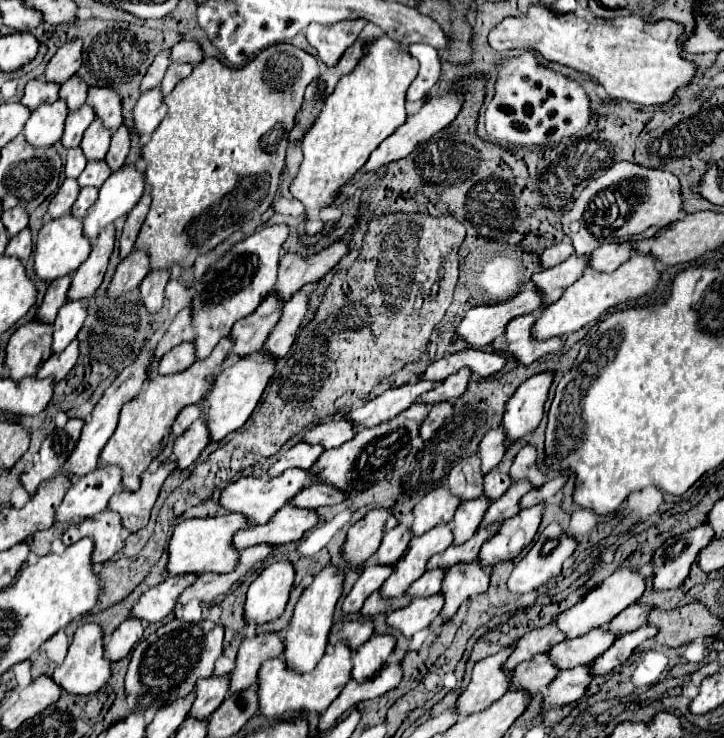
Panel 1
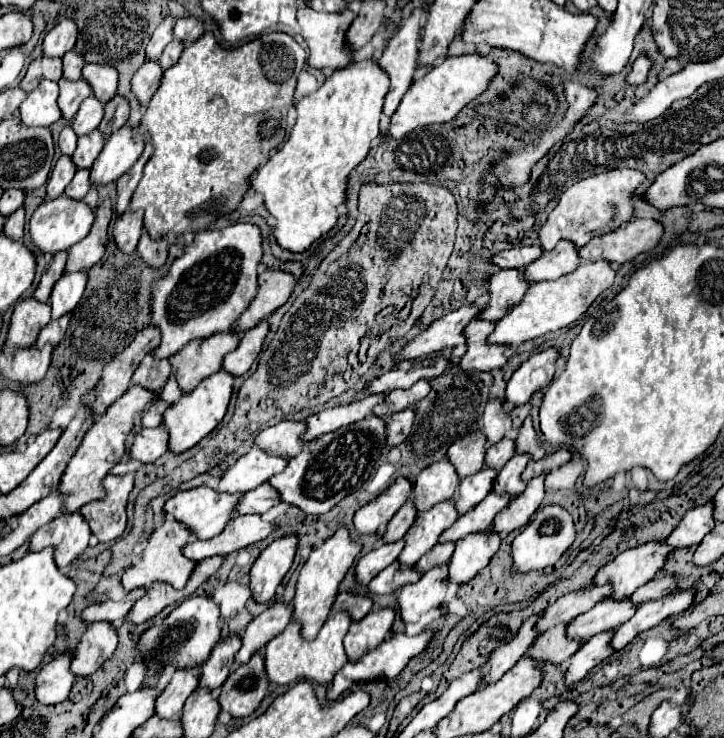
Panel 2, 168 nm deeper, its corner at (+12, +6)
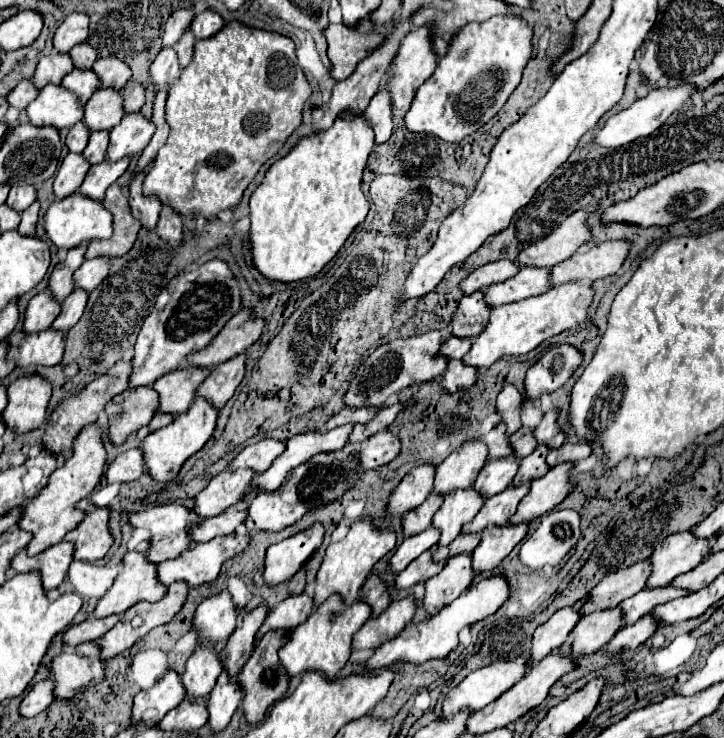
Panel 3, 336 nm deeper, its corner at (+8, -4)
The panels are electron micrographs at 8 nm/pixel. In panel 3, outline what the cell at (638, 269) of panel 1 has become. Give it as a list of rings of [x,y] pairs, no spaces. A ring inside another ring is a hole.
[[[566,282],[566,284],[554,286],[546,294],[512,302],[512,304],[502,304],[492,310],[488,326],[484,328],[484,332],[480,332],[480,336],[476,336],[468,356],[464,356],[464,364],[474,366],[478,370],[486,370],[502,356],[520,356],[534,350],[544,340],[560,332],[574,330],[582,322],[586,322],[592,300],[594,300],[594,288],[590,284]]]

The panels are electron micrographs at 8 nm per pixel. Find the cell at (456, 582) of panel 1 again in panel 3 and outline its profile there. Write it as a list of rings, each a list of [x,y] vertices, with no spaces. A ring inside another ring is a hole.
[[[526,524],[484,528],[484,532],[480,532],[480,544],[472,552],[472,572],[480,574],[484,570],[494,570],[526,536],[526,530]]]

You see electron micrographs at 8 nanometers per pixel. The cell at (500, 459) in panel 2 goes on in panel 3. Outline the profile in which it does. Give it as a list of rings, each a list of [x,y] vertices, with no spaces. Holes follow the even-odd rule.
[[[520,428],[518,432],[514,432],[510,436],[510,446],[512,446],[512,454],[516,458],[526,458],[538,444],[536,444],[536,440],[532,436],[532,430]]]

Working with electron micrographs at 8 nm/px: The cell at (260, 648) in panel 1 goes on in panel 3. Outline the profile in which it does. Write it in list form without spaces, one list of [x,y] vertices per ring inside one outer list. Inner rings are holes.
[[[298,594],[298,596],[290,596],[290,598],[282,600],[282,602],[266,616],[262,628],[260,628],[258,634],[256,634],[256,642],[258,642],[266,632],[270,632],[270,630],[278,630],[278,628],[282,628],[282,630],[286,630],[286,632],[294,630],[300,622],[304,622],[304,620],[310,616],[312,610],[314,610],[312,598],[306,596],[306,594]]]

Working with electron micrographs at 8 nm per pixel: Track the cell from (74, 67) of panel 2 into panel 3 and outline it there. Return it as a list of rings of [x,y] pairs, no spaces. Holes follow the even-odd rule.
[[[78,44],[76,48],[70,50],[70,58],[76,70],[90,70],[96,60],[96,50],[92,50],[92,46],[88,44]]]

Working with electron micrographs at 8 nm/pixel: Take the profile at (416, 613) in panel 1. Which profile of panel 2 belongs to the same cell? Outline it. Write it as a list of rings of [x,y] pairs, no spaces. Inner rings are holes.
[[[448,564],[434,566],[420,578],[420,582],[414,582],[402,588],[398,596],[398,604],[400,604],[402,620],[406,624],[418,622],[418,618],[424,612],[444,602],[444,594],[446,594],[444,578],[448,578]]]

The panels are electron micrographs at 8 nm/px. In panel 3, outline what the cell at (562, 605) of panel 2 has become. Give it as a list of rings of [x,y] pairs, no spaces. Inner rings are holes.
[[[648,560],[604,576],[604,580],[600,580],[600,584],[588,592],[586,602],[580,608],[580,614],[588,616],[596,610],[608,610],[618,606],[622,600],[640,592],[646,584],[646,578],[648,578]]]

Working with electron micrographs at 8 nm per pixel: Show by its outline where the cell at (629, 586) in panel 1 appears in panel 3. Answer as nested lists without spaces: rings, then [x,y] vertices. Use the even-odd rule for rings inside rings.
[[[690,532],[668,536],[654,548],[652,556],[648,558],[652,572],[646,580],[646,588],[668,586],[676,576],[696,568],[708,548],[708,540],[696,540]]]

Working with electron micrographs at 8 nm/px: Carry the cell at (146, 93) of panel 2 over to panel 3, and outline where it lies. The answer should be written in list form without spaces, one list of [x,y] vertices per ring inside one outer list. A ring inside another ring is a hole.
[[[162,48],[158,56],[154,58],[148,74],[150,74],[152,84],[158,88],[174,84],[180,76],[180,64],[176,60],[176,52],[172,48]]]

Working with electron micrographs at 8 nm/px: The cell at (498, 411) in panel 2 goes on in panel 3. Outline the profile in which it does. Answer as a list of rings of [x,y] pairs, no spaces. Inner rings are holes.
[[[506,384],[498,394],[498,402],[496,402],[496,412],[506,424],[506,436],[512,436],[522,426],[520,406],[522,406],[522,394],[512,384]]]

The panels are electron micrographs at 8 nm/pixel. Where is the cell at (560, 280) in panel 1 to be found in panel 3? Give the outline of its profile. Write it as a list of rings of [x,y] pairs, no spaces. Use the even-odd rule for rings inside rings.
[[[474,292],[470,296],[464,296],[460,300],[460,308],[456,310],[452,318],[452,332],[460,338],[476,338],[488,324],[488,316],[492,312],[492,306],[484,298],[482,292]]]

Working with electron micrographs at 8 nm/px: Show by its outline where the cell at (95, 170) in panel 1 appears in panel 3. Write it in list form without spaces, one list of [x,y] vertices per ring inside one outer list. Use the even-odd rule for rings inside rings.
[[[92,132],[82,156],[94,166],[94,164],[100,164],[104,160],[106,150],[108,150],[108,132]]]

